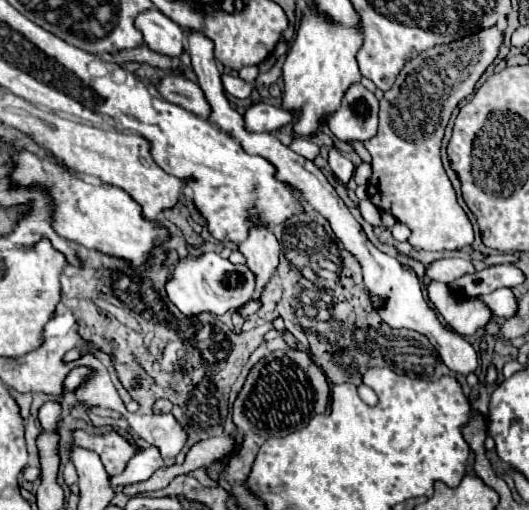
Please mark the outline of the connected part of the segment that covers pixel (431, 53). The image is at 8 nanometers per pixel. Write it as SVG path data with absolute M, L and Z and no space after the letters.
M494 25L490 29L484 29L480 35L462 37L460 41L426 49L424 53L420 53L418 57L414 57L404 65L392 89L388 89L380 99L378 133L376 137L364 141L364 147L372 155L372 177L368 181L366 191L370 201L378 209L394 215L400 223L408 225L410 229L408 243L414 247L420 247L426 251L458 251L458 249L470 247L474 241L472 223L464 213L464 209L458 205L456 193L442 167L440 143L452 111L458 107L462 99L466 99L474 91L476 81L482 77L486 67L494 63L494 59L498 57L502 43L504 43L504 33L498 29L498 25Z

